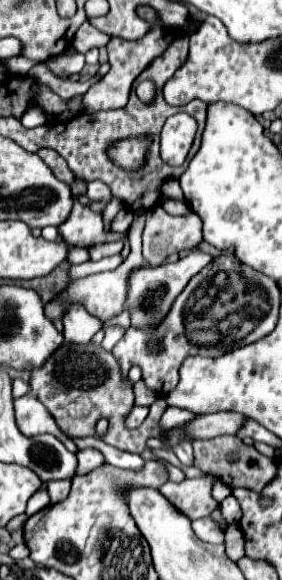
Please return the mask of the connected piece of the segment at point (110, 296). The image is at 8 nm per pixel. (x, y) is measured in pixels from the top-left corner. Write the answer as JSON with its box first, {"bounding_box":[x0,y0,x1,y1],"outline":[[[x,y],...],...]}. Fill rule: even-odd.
{"bounding_box":[45,209,145,321],"outline":[[[143,209],[139,213],[135,213],[133,217],[133,223],[131,223],[131,229],[129,229],[129,243],[131,243],[131,253],[129,257],[123,261],[121,267],[117,267],[115,271],[105,271],[105,273],[95,273],[95,275],[89,275],[89,277],[83,277],[83,279],[77,279],[73,281],[61,295],[59,299],[51,301],[49,305],[45,305],[45,311],[47,311],[47,317],[49,319],[61,319],[63,317],[63,311],[67,309],[69,303],[83,303],[87,307],[89,313],[95,313],[95,317],[99,317],[101,321],[107,321],[111,317],[115,317],[117,313],[123,311],[123,303],[125,303],[125,295],[127,295],[127,275],[129,271],[133,271],[137,265],[143,265],[145,259],[141,255],[141,231],[143,231],[143,225],[145,225],[145,213]]]}

